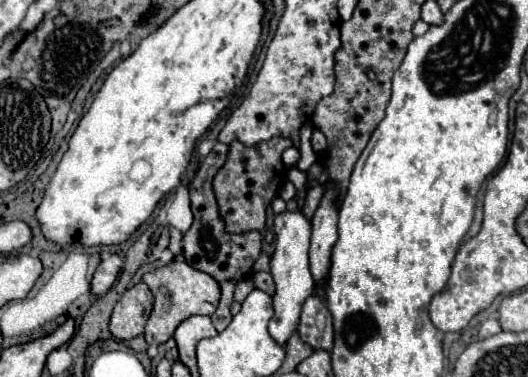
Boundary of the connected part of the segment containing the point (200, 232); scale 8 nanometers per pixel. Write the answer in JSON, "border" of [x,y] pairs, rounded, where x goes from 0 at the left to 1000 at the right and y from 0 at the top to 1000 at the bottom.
{"border":[[[409,377],[402,403],[383,424],[367,477],[360,483],[360,536],[364,536],[367,589],[364,589],[360,610],[348,621],[348,684],[352,684],[352,695],[364,700],[364,711],[398,727],[417,753],[420,790],[417,790],[409,828],[398,838],[402,859],[413,881],[420,881],[439,854],[436,806],[439,806],[443,759],[447,759],[447,748],[455,748],[458,737],[466,737],[473,727],[477,700],[489,690],[492,653],[496,653],[496,621],[492,615],[432,621],[424,610],[424,589],[413,568],[413,541],[409,541],[409,525],[402,509],[402,477],[405,477],[405,462],[420,446],[428,408],[432,408],[432,387],[420,377]]]}

